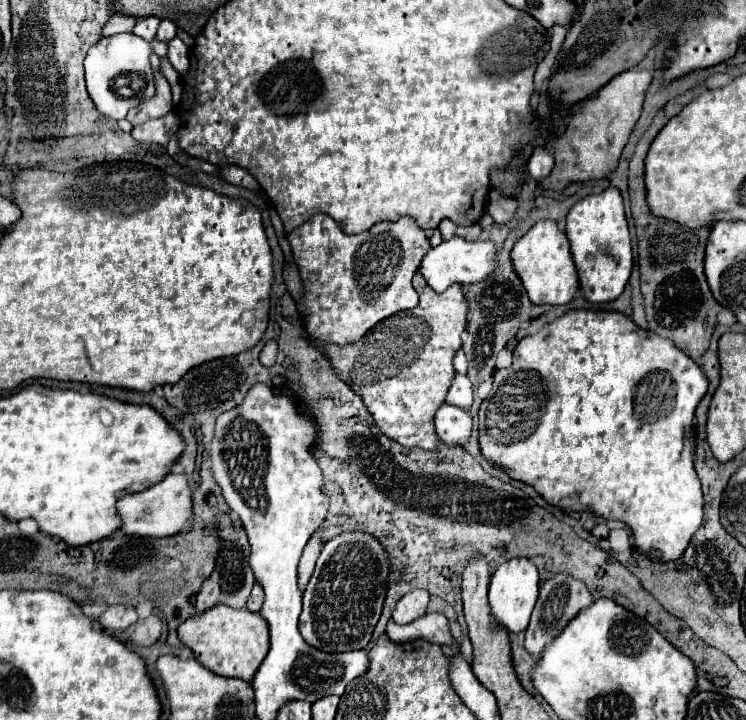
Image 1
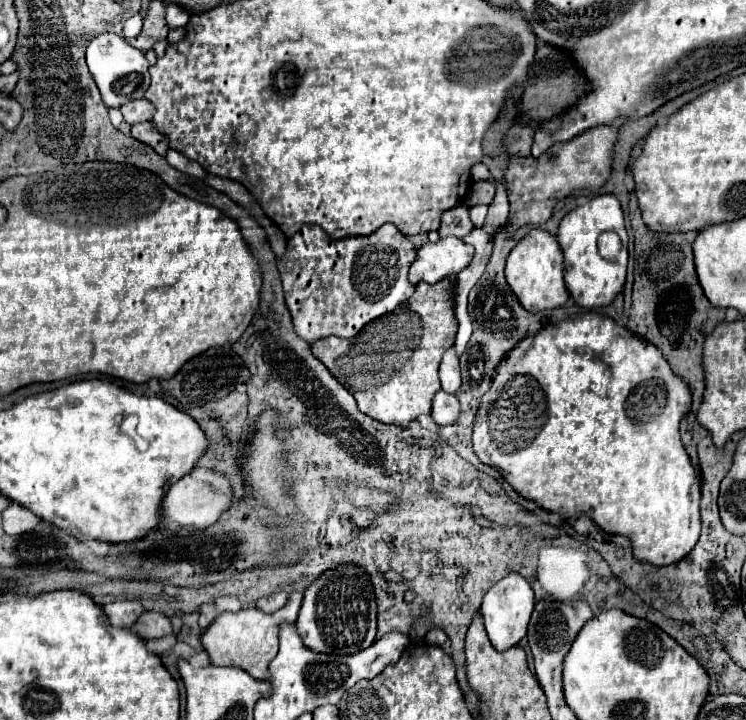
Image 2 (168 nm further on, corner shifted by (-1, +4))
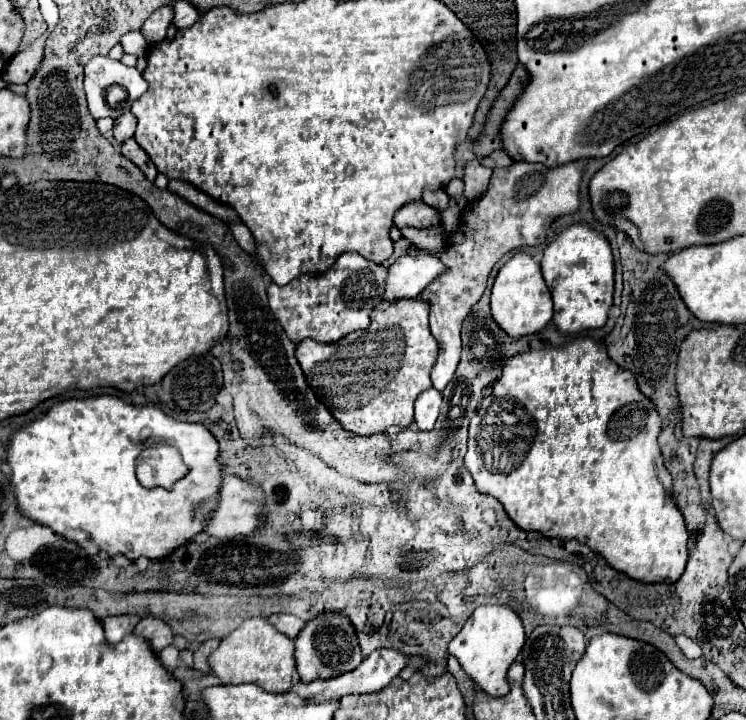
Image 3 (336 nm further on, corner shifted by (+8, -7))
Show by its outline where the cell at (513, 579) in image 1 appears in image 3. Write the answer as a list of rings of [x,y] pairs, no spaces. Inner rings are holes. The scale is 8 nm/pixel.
[[[482,604],[478,606],[460,634],[448,644],[448,652],[454,654],[466,674],[474,680],[478,688],[490,696],[504,696],[508,692],[506,672],[524,644],[524,626],[520,616],[506,604]]]

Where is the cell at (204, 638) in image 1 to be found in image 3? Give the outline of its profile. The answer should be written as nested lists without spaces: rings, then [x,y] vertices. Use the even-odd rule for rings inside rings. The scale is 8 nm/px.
[[[246,618],[236,630],[232,630],[226,638],[220,640],[220,646],[208,656],[208,664],[214,676],[220,678],[222,684],[242,684],[250,682],[266,692],[288,692],[292,686],[292,674],[294,674],[294,640],[278,632],[272,624],[268,624],[266,618]]]

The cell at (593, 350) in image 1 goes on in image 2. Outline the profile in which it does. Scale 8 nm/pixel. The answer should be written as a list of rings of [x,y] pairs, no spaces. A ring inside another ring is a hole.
[[[585,313],[585,315],[575,315],[571,319],[565,319],[559,327],[545,327],[535,337],[525,337],[505,357],[505,363],[501,363],[495,369],[493,385],[481,399],[479,411],[475,415],[475,427],[473,427],[473,449],[479,461],[497,469],[503,475],[503,479],[523,499],[535,501],[541,509],[559,513],[565,519],[577,519],[581,515],[587,515],[603,531],[629,537],[633,557],[637,561],[653,563],[661,567],[661,565],[671,565],[683,559],[699,541],[699,499],[701,499],[699,477],[695,475],[695,469],[679,437],[679,423],[681,423],[681,417],[689,411],[691,393],[689,393],[689,387],[685,387],[685,381],[673,375],[673,371],[669,369],[669,363],[665,361],[665,357],[661,357],[661,351],[655,345],[649,345],[627,333],[623,335],[619,333],[619,329],[621,327],[617,327],[615,321],[609,317],[601,317],[597,313]]]

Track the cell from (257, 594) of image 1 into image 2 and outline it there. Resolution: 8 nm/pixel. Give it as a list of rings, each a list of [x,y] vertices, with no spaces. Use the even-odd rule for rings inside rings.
[[[285,591],[271,593],[271,595],[267,595],[267,597],[263,597],[263,599],[257,601],[257,609],[261,609],[263,613],[275,613],[275,611],[279,611],[287,601],[289,601],[289,593],[285,593]]]

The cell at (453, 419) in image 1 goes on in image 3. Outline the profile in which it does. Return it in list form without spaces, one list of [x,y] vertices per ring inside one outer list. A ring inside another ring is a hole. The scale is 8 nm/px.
[[[428,388],[428,392],[422,392],[416,400],[416,426],[420,430],[432,430],[436,424],[436,418],[440,414],[440,402],[442,394],[434,388]]]

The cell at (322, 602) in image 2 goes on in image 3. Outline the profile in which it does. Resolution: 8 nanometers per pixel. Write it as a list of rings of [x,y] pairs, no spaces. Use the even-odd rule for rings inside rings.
[[[336,610],[322,612],[320,616],[306,622],[302,632],[296,636],[296,672],[302,682],[312,682],[316,678],[332,678],[354,670],[362,662],[362,650],[358,644],[356,628],[352,622]]]

